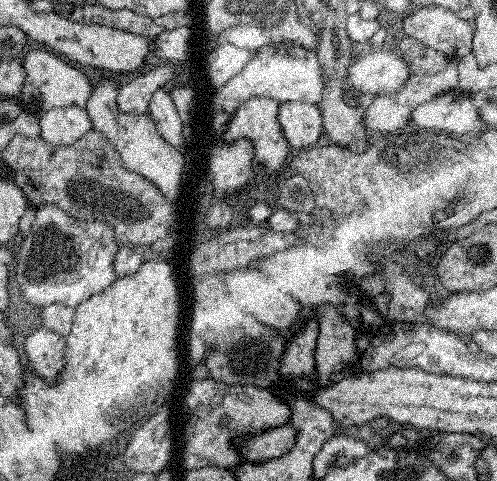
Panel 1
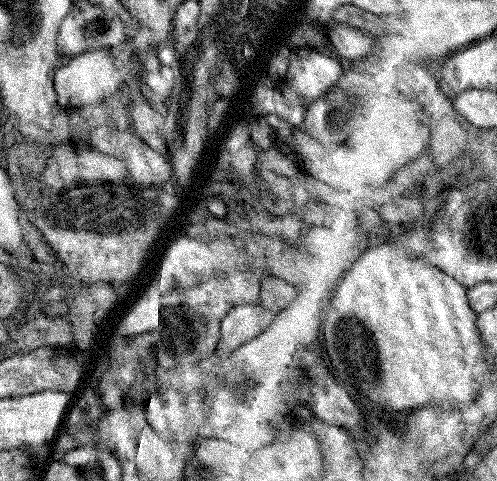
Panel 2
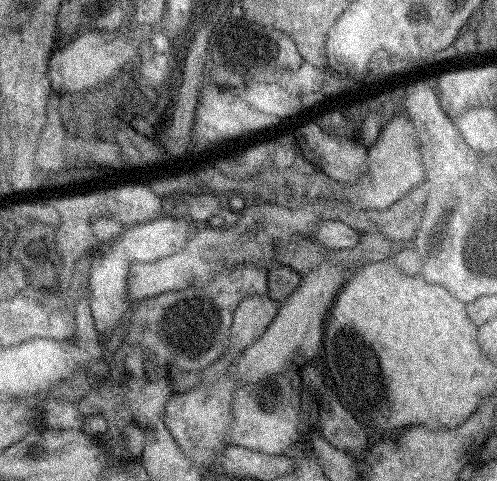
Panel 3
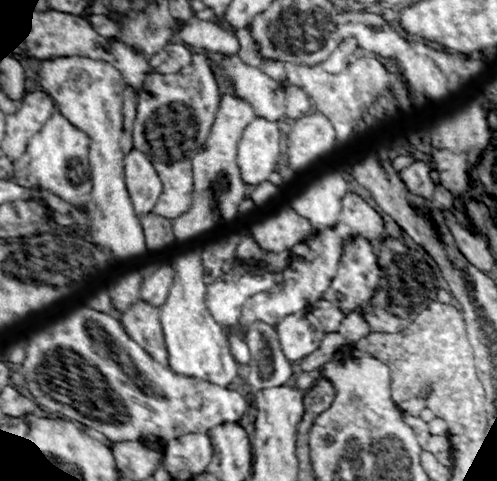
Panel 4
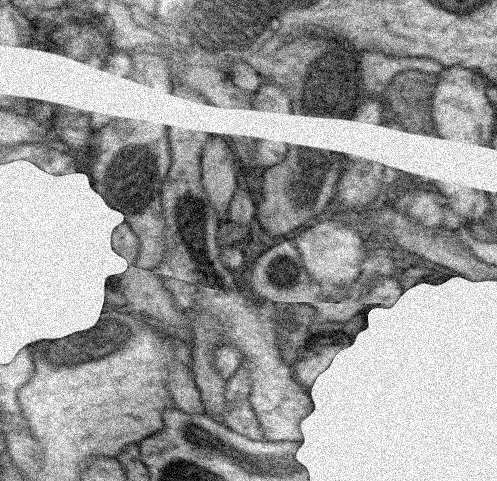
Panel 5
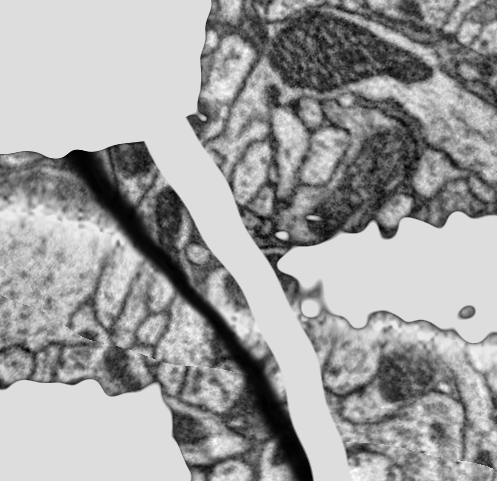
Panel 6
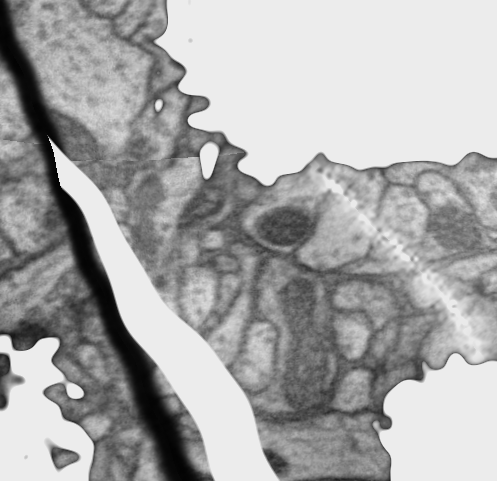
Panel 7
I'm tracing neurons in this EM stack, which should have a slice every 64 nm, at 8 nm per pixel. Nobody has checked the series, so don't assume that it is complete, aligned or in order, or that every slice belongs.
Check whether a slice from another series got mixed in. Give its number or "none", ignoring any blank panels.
none

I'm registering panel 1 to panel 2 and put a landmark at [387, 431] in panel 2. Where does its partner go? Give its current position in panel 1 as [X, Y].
[92, 476]

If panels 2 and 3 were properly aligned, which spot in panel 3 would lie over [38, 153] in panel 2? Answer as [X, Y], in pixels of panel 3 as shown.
[29, 135]

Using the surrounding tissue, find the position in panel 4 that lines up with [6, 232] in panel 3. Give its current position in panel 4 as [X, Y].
[339, 11]

